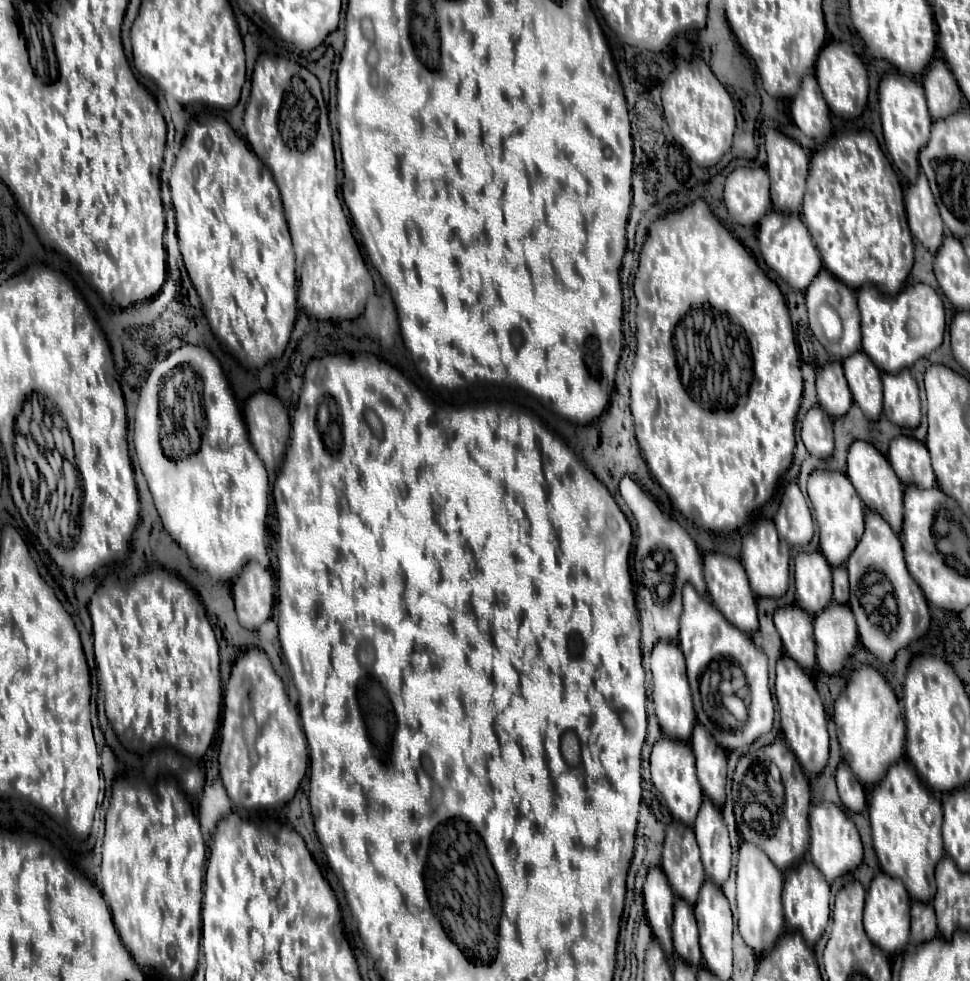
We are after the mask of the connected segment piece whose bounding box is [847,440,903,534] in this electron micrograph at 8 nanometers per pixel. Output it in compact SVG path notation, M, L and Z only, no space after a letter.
M855 440L849 448L849 458L847 458L847 478L851 480L851 484L855 486L861 502L877 512L891 528L895 534L901 532L901 498L903 498L903 488L899 478L895 476L889 460L871 444L863 442L863 440Z

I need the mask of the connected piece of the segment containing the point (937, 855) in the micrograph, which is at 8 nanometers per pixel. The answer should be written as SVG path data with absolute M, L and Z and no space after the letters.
M907 762L893 764L879 786L873 788L869 818L881 870L891 878L899 878L913 900L931 902L935 898L935 866L945 854L941 842L943 810L941 802L923 786Z

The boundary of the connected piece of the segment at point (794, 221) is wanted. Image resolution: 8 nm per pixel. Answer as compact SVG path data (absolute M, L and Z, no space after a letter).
M769 210L759 226L759 248L767 268L773 270L787 286L799 292L805 292L813 282L813 278L823 268L817 248L813 246L813 240L809 238L809 230L805 230L805 224L801 222L799 214L787 216L787 214Z

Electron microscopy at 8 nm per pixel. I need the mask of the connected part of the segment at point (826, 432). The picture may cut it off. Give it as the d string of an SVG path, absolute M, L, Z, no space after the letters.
M813 406L803 424L801 424L801 438L809 454L827 460L833 456L833 422L821 410L821 406Z

